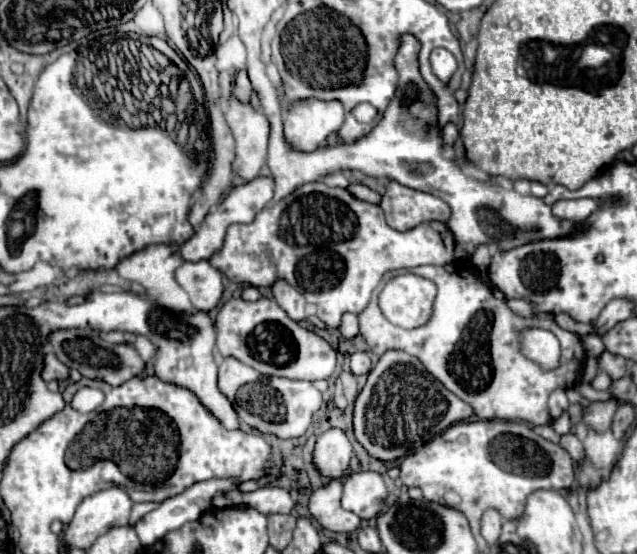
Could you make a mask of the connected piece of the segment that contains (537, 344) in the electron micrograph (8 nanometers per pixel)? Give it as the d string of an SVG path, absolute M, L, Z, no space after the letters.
M542 328L538 330L524 330L520 334L520 350L528 348L532 354L532 362L558 362L560 360L560 343L555 335Z

